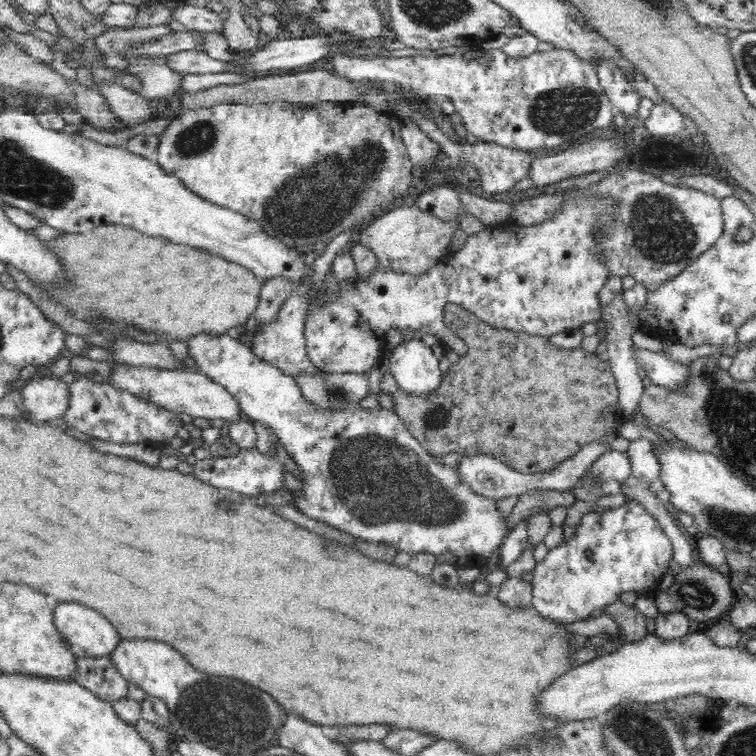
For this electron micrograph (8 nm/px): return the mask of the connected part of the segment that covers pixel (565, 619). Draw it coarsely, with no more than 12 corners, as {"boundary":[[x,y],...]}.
{"boundary":[[627,499],[584,514],[533,572],[532,604],[578,622],[657,590],[673,544]]}

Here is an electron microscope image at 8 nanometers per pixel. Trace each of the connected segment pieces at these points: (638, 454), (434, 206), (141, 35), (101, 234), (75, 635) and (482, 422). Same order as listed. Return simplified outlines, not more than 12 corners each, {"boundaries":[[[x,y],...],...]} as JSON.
{"boundaries":[[[644,436],[629,442],[634,475],[659,482],[662,461]],[[436,186],[416,204],[444,219],[459,209],[456,188]],[[166,24],[108,27],[94,39],[104,52],[122,52],[172,31]],[[133,226],[64,233],[87,321],[104,310],[181,341],[227,333],[264,280]],[[60,602],[58,631],[78,657],[111,656],[116,626],[88,606]],[[492,329],[393,411],[428,451],[552,470],[614,425],[609,362]]]}

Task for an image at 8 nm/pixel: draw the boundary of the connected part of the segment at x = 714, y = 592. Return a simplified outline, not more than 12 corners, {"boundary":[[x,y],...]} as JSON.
{"boundary":[[692,554],[654,596],[659,612],[719,618],[735,579]]}

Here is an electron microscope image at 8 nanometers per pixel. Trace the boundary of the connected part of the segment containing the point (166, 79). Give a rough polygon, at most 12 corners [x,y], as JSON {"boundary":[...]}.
{"boundary":[[130,60],[125,72],[142,80],[151,103],[170,100],[181,89],[182,74],[164,60]]}

